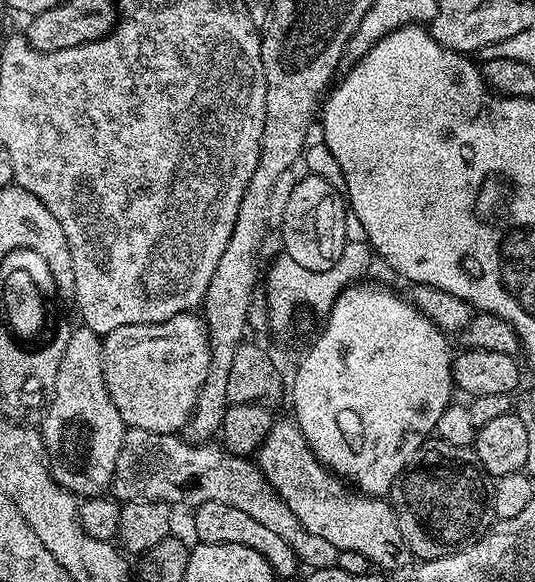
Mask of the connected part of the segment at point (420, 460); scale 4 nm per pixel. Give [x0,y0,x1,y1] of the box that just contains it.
[387,437,495,560]

